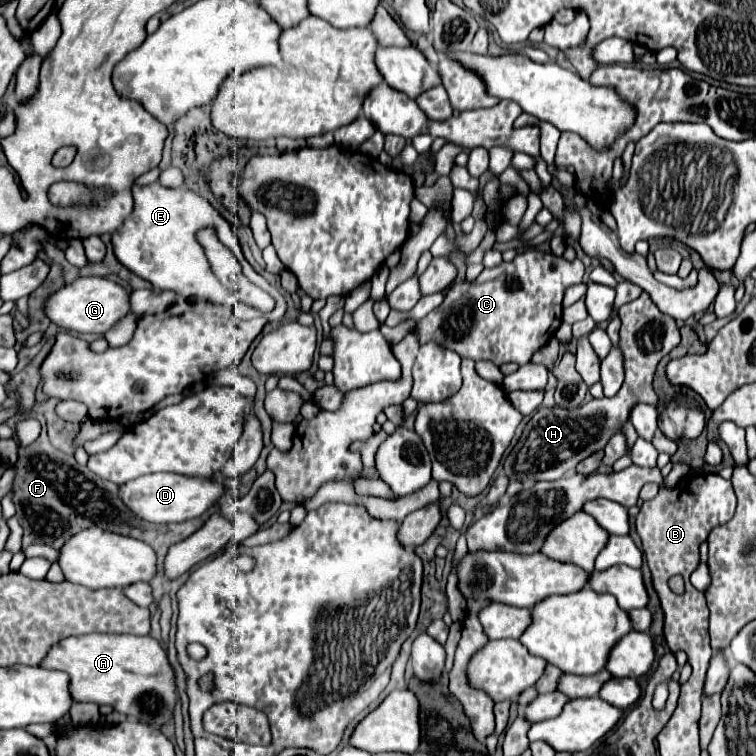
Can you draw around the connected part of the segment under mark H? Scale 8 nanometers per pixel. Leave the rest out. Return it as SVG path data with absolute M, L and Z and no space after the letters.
M643 293L637 301L631 301L619 309L621 317L621 351L625 357L625 383L615 397L591 399L577 409L561 407L539 407L535 415L525 425L511 457L505 459L503 471L511 481L521 481L523 485L533 485L537 481L555 481L563 473L571 471L585 457L603 449L611 435L621 433L623 423L629 421L631 407L635 403L657 405L657 393L653 389L653 377L657 363L681 341L679 327L675 319L663 315L659 307Z

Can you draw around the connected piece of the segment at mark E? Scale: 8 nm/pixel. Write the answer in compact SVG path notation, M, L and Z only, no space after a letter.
M159 181L145 185L145 187L133 187L133 213L123 221L123 225L111 235L111 245L117 261L125 265L129 271L139 275L141 279L149 281L153 287L161 291L177 291L185 297L201 297L215 303L227 303L225 287L221 281L213 275L209 261L201 249L201 245L195 241L195 231L207 225L213 225L217 231L217 237L235 253L239 263L243 265L245 277L265 289L275 299L275 309L271 311L271 321L279 321L285 315L287 303L283 295L269 285L255 269L245 261L239 241L235 233L231 231L229 221L199 193L183 187L163 187Z

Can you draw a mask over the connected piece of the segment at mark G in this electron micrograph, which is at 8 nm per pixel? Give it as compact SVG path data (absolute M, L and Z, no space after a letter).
M79 277L61 291L53 293L47 301L47 317L63 329L77 333L105 335L123 317L131 313L131 291L105 277Z

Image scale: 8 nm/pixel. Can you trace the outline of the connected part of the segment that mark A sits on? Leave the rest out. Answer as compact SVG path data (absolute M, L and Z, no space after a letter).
M89 633L67 637L51 647L41 667L69 673L75 701L109 705L127 715L131 721L141 721L159 729L173 721L173 711L179 701L175 669L171 667L161 643L151 635L137 637Z

